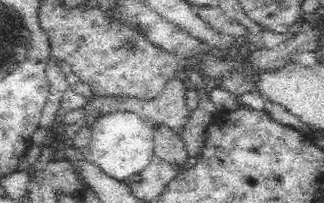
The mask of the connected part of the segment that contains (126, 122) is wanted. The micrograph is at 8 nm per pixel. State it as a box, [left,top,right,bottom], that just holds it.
[88,112,154,182]

